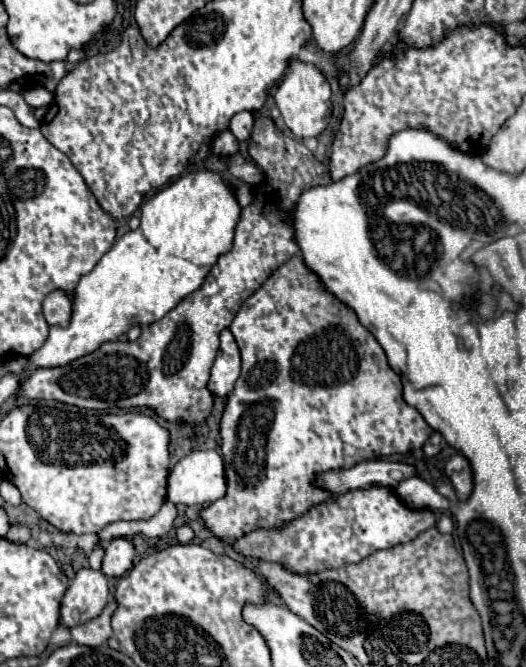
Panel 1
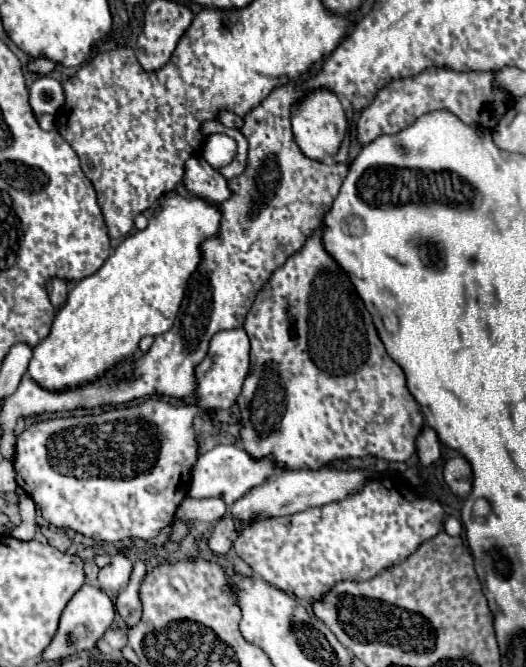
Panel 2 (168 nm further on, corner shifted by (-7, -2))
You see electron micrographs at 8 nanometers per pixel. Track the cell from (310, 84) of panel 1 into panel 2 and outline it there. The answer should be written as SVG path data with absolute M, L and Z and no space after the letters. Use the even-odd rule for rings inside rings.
M314 89L306 93L302 99L298 99L292 105L292 129L294 129L294 139L302 153L310 159L326 159L328 155L334 155L340 147L340 141L344 139L346 133L346 115L344 109L336 97L336 93L328 89Z

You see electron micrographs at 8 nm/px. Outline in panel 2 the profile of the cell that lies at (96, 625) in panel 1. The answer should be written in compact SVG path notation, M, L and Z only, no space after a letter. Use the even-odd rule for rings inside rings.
M112 627L104 633L102 641L104 641L104 643L108 643L112 649L122 649L122 647L128 643L126 633L124 633L124 631L118 631L118 629L112 629Z

